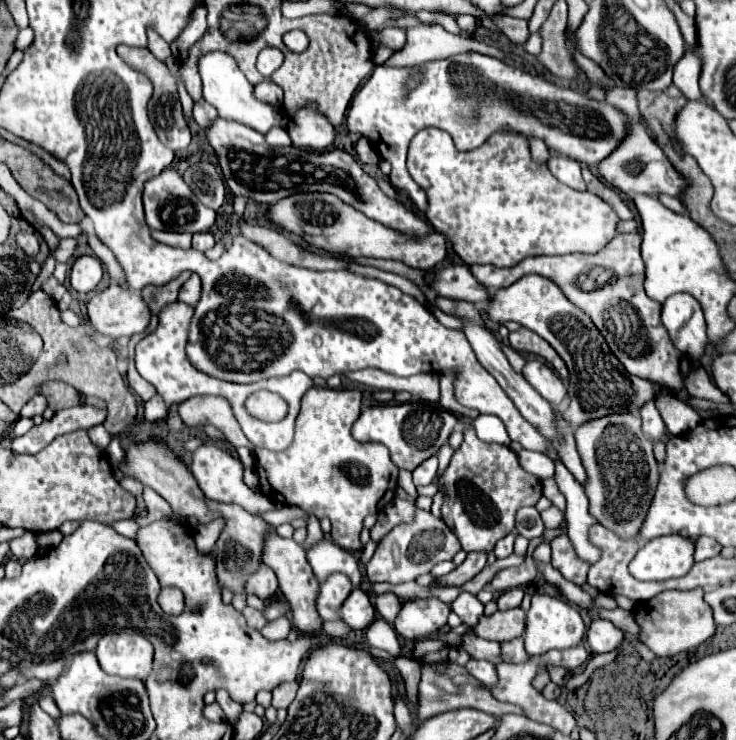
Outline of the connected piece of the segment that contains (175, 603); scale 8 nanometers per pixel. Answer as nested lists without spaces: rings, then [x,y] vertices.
[[[162,589],[158,595],[158,603],[168,615],[180,615],[184,611],[184,595],[178,589]]]

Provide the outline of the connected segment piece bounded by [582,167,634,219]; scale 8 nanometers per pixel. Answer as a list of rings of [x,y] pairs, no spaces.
[[[588,167],[582,169],[582,177],[584,177],[586,185],[588,185],[588,191],[602,197],[606,203],[610,203],[618,211],[620,219],[634,219],[634,213],[628,209],[628,205],[622,201],[622,197],[610,185],[602,183],[596,175],[592,175],[592,171]]]

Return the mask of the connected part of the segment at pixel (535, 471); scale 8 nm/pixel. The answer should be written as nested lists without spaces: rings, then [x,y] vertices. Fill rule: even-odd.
[[[522,449],[518,453],[518,459],[520,459],[522,467],[526,471],[530,471],[532,475],[538,475],[538,479],[548,479],[554,475],[554,461],[550,461],[544,453]]]

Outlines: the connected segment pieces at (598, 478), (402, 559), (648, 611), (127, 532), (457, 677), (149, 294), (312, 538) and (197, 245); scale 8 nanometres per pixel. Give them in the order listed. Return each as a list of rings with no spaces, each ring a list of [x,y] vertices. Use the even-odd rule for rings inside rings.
[[[626,413],[594,419],[594,423],[580,425],[574,439],[588,473],[584,489],[590,499],[590,513],[606,529],[626,539],[636,537],[658,485],[658,463],[652,455],[650,439],[642,433],[640,417]]]
[[[416,509],[412,523],[400,523],[378,543],[374,557],[366,565],[366,573],[370,581],[386,581],[392,585],[416,581],[420,575],[430,573],[436,563],[450,561],[460,549],[456,535],[442,523],[442,519],[434,517],[430,511]]]
[[[702,589],[690,591],[662,591],[646,603],[638,603],[634,609],[636,621],[642,629],[642,643],[658,657],[672,657],[682,651],[690,651],[710,639],[716,631],[710,605],[704,601]]]
[[[128,519],[128,521],[114,521],[114,523],[110,523],[110,527],[112,527],[116,533],[124,535],[124,537],[136,539],[136,531],[138,531],[138,525],[134,523],[134,519]]]
[[[452,661],[446,663],[436,663],[436,665],[422,665],[422,679],[418,683],[418,717],[420,719],[430,719],[438,713],[450,711],[450,709],[462,709],[462,707],[472,707],[486,711],[490,715],[506,715],[506,713],[522,713],[518,707],[510,707],[510,703],[500,703],[494,699],[490,689],[482,685],[478,679],[474,679],[466,667],[456,665]],[[474,681],[474,685],[472,685]]]
[[[182,273],[180,277],[172,279],[170,283],[166,285],[160,285],[160,287],[154,287],[154,285],[148,285],[142,289],[142,297],[146,299],[152,315],[158,315],[166,305],[174,303],[176,297],[178,297],[178,289],[182,287],[182,283],[190,277],[190,273]]]
[[[308,515],[307,519],[307,537],[304,541],[304,547],[310,547],[310,543],[316,543],[318,539],[322,539],[322,529],[320,529],[320,521],[314,515]]]
[[[194,233],[194,237],[192,237],[192,247],[194,249],[198,249],[198,251],[208,251],[208,249],[212,249],[216,245],[216,239],[212,237],[212,233]]]

